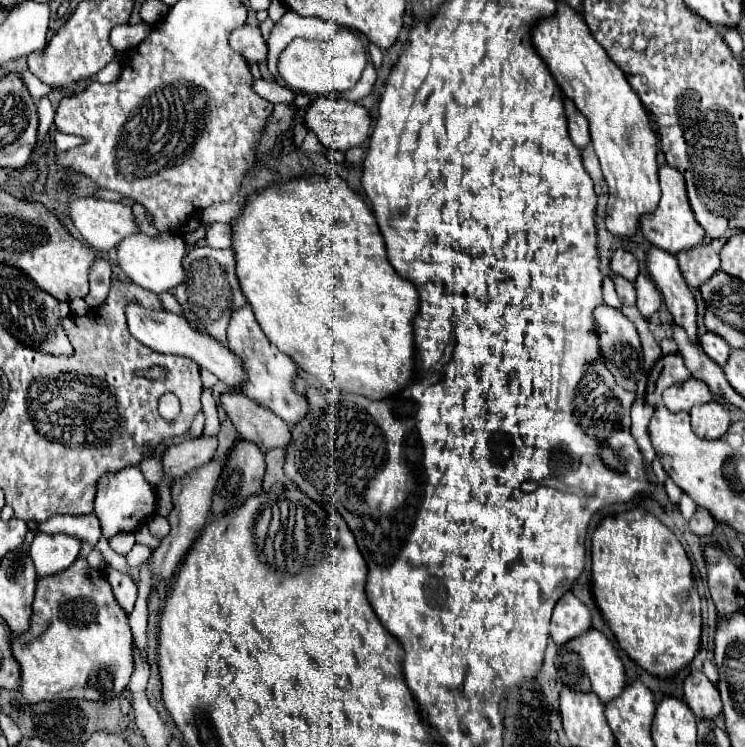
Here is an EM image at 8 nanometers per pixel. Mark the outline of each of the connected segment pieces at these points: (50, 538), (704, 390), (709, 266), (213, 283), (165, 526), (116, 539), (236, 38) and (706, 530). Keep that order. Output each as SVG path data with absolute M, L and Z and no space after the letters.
M38 533L30 547L30 557L36 569L36 577L46 577L68 569L80 553L82 541L78 537L58 533Z
M688 379L684 383L668 387L662 399L664 405L668 405L668 409L672 411L690 411L694 405L708 403L712 399L712 393L704 381Z
M708 243L698 245L696 249L690 249L688 253L678 253L676 259L680 263L680 271L686 283L692 289L698 289L720 269L720 257Z
M196 247L190 251L184 259L184 269L188 273L188 283L176 287L172 293L184 307L184 317L186 321L196 327L208 331L212 337L218 337L218 341L226 339L226 325L228 325L228 315L236 307L246 305L246 297L240 291L240 283L236 277L236 259L234 259L234 249L212 249L212 247Z
M156 515L156 517L148 523L148 529L150 529L150 533L152 533L154 537L162 539L162 537L166 537L166 535L170 533L170 523L168 523L168 519L166 519L166 517Z
M118 533L110 539L110 547L116 551L116 553L122 553L126 555L132 547L134 547L134 533Z
M242 25L240 29L236 29L230 37L230 45L232 49L236 49L248 63L264 63L268 57L268 49L266 49L266 41L260 33L258 27L250 27L250 25Z
M698 507L694 517L690 519L690 531L696 535L710 535L714 527L716 527L716 523L714 523L712 515L704 507Z

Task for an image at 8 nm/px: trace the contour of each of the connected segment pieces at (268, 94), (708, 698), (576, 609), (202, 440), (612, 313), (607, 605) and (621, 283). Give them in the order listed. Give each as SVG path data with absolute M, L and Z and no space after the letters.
M258 79L258 81L254 81L254 89L256 89L256 93L258 93L260 97L268 99L270 103L286 103L286 105L290 105L292 109L296 109L296 119L298 119L300 109L294 105L294 97L296 97L296 95L294 95L288 87L282 87L282 85L278 85L276 81Z
M694 671L684 681L684 701L696 713L696 719L716 719L722 713L718 689L702 671Z
M568 591L564 593L564 597L560 597L560 601L554 607L550 637L556 645L564 645L574 637L582 635L584 631L588 631L590 625L592 621L588 607L578 597L574 597L572 591Z
M198 437L198 439L186 439L180 445L172 445L166 449L162 461L166 475L178 479L184 477L184 473L206 465L218 449L216 437Z
M600 307L600 309L596 309L594 315L596 315L596 323L598 323L598 337L600 337L600 347L602 347L606 365L612 373L618 373L618 369L612 361L612 353L620 345L632 345L638 351L638 355L642 355L636 327L620 311L616 311L612 307Z
M644 509L622 517L604 517L592 537L592 593L618 645L636 665L654 677L672 677L688 667L700 649L700 597L692 585L692 565L674 533Z
M614 277L616 293L624 305L636 305L636 289L630 281L624 281L622 277Z

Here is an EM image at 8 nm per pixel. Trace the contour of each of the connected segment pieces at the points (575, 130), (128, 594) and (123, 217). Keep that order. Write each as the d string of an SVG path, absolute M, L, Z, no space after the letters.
M564 99L566 107L566 117L568 117L568 127L570 127L570 137L572 141L584 149L590 143L590 131L588 131L588 119L576 109L576 105L570 99Z
M106 567L104 573L106 573L108 583L114 589L114 595L116 595L116 601L120 603L120 607L126 613L132 613L136 597L138 597L138 585L134 583L134 579L128 573L120 573L120 571L112 569L112 567Z
M78 197L78 199L70 201L70 217L72 217L76 229L80 231L82 239L98 251L116 249L124 237L128 237L132 233L140 233L136 217L132 213L132 207L124 205L120 201L102 201L102 199L94 199L94 197Z

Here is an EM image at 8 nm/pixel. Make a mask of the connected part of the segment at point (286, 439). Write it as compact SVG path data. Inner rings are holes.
M230 391L220 397L220 403L244 441L258 445L264 453L290 445L290 427L280 417L272 417L272 413L260 409L244 393Z

